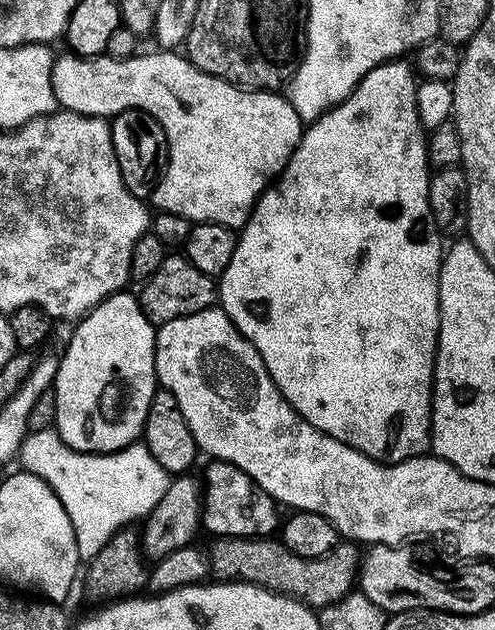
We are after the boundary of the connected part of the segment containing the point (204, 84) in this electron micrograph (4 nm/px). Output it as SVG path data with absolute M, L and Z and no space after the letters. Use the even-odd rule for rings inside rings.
M157 52L142 54L139 58L65 53L55 57L50 73L54 100L61 109L107 120L125 110L145 110L164 128L168 157L160 184L155 185L152 191L155 211L179 214L194 224L215 222L231 228L245 226L254 203L267 189L268 183L285 170L303 136L304 123L289 97L282 95L281 98L281 93L269 90L236 87L223 78L214 78L196 69L181 53Z

